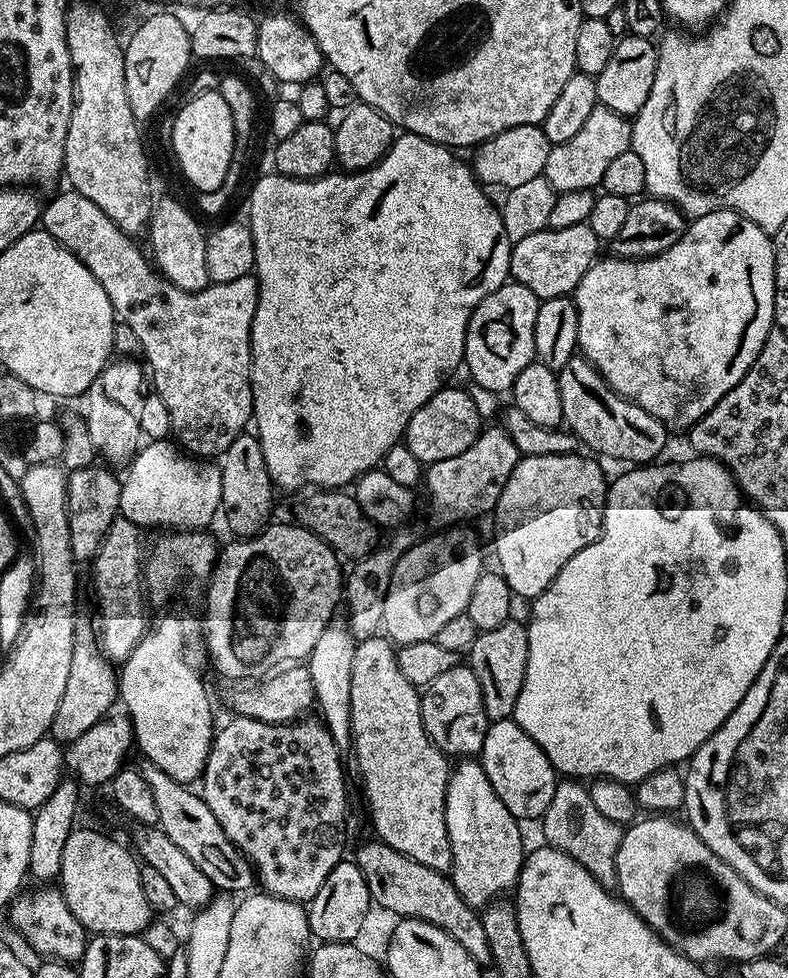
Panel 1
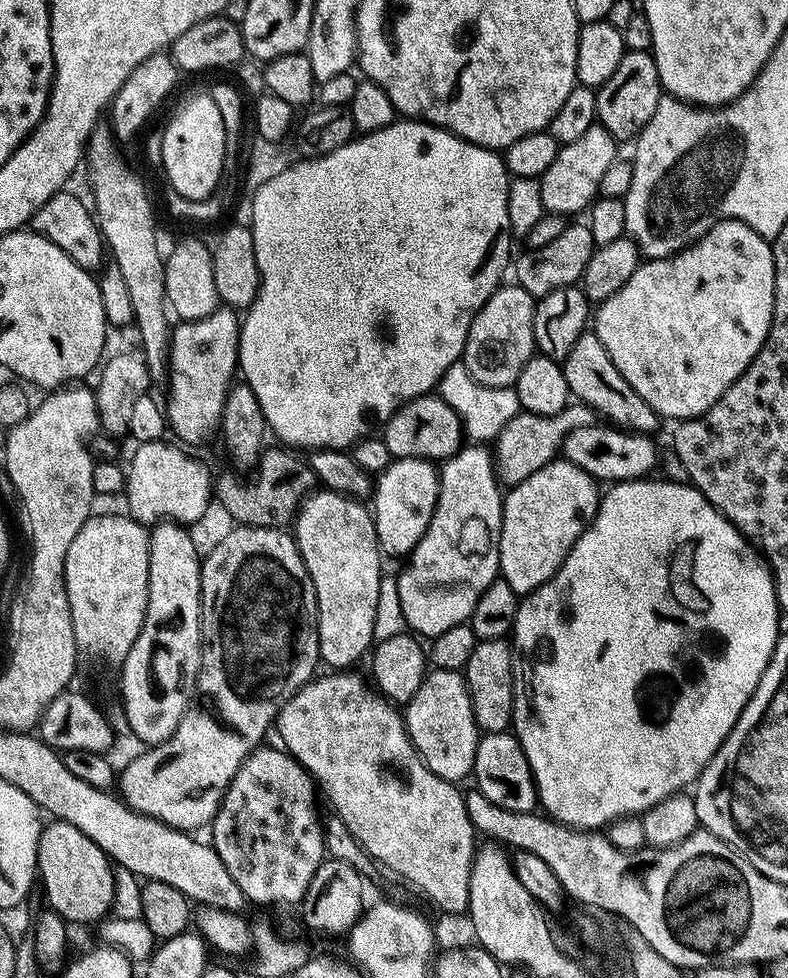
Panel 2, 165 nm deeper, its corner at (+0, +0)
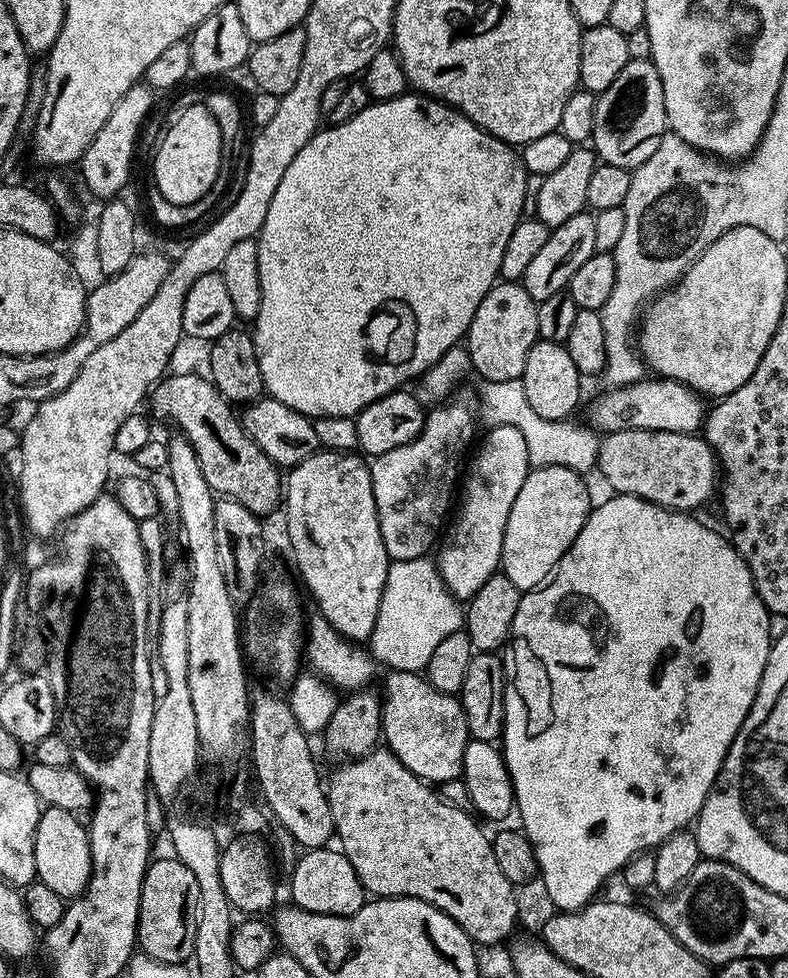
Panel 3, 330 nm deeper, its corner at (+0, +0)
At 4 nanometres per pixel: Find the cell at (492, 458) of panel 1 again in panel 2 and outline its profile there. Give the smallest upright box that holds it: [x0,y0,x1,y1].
[494,402,597,485]

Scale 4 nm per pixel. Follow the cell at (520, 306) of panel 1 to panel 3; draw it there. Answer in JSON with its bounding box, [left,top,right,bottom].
[466,282,540,382]

